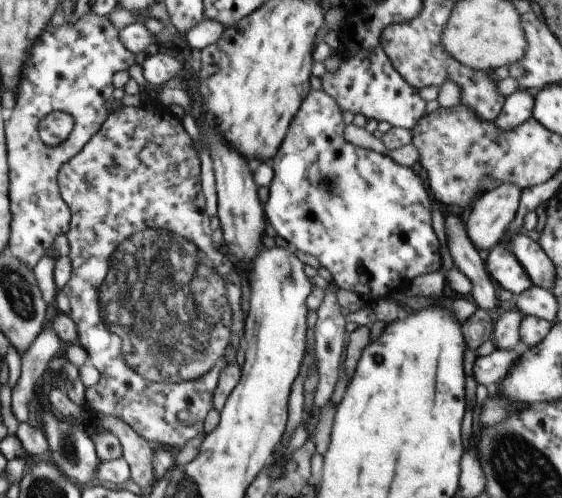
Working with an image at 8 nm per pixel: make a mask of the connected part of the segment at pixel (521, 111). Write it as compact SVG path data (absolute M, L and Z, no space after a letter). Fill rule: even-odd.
M517 90L505 97L500 115L494 120L500 131L512 131L533 117L535 97L530 90Z

